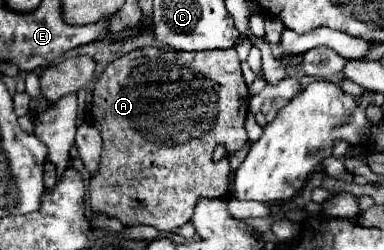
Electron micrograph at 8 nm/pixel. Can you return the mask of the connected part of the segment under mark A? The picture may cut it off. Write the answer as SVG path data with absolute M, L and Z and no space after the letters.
M143 47L117 57L107 65L97 79L97 89L93 89L91 125L97 125L101 133L103 155L99 177L93 177L89 187L91 211L119 219L129 227L153 225L161 231L171 231L191 221L197 199L219 199L229 193L229 161L213 163L211 153L217 145L225 145L227 153L235 153L247 143L243 127L247 109L249 91L235 49L187 53Z

